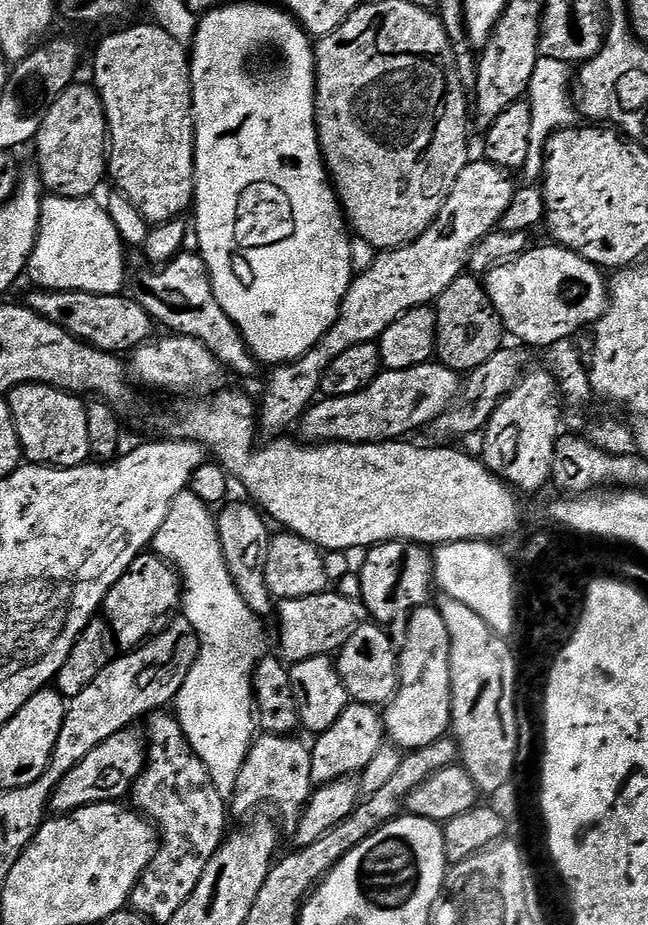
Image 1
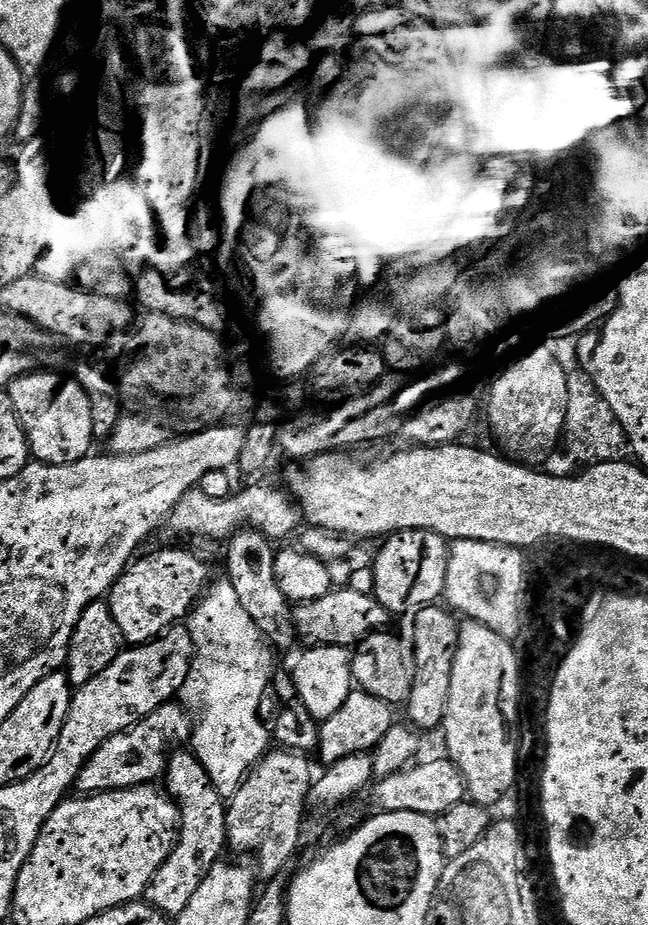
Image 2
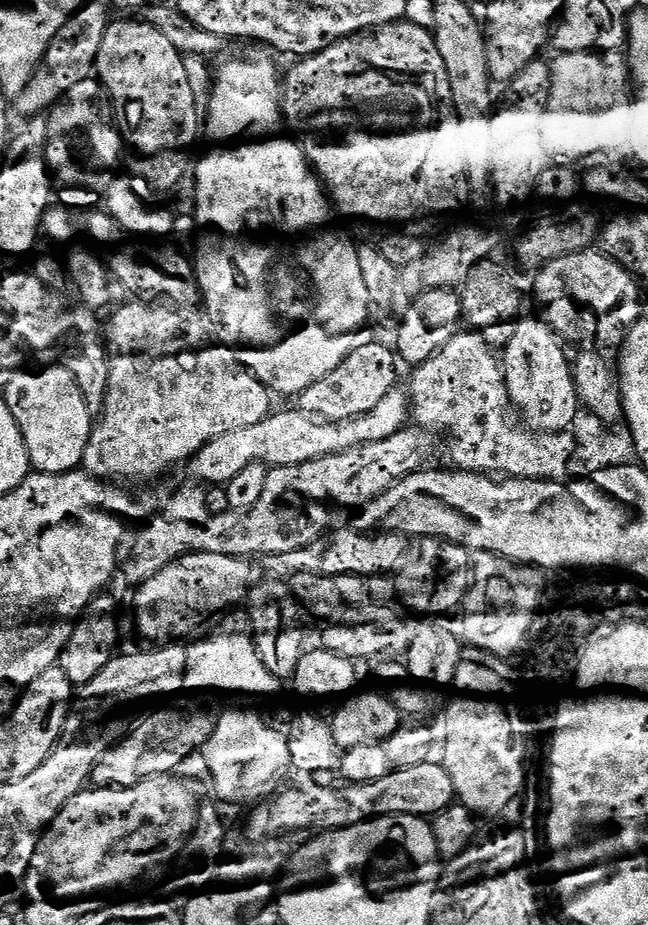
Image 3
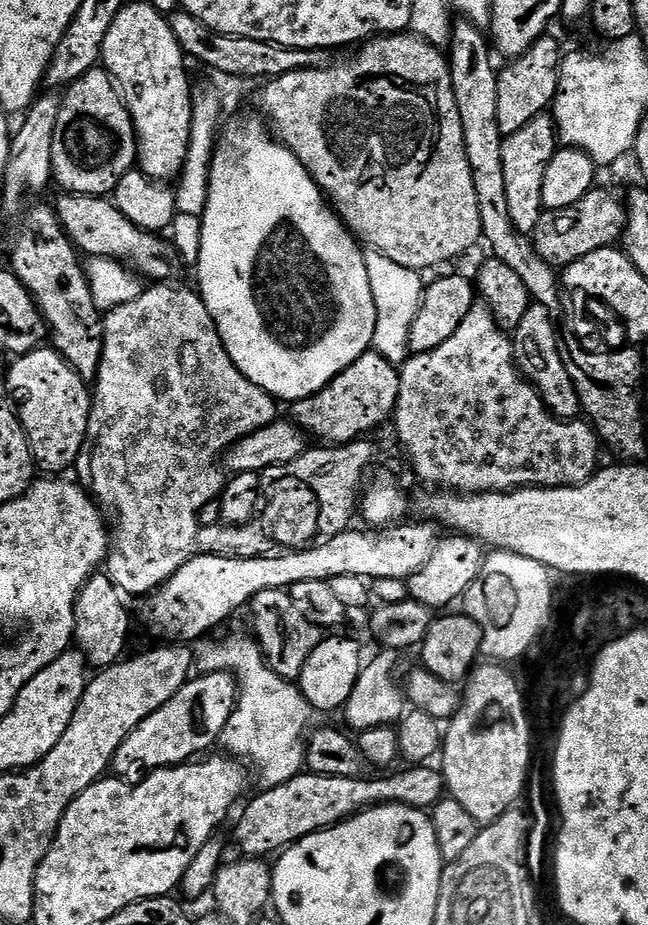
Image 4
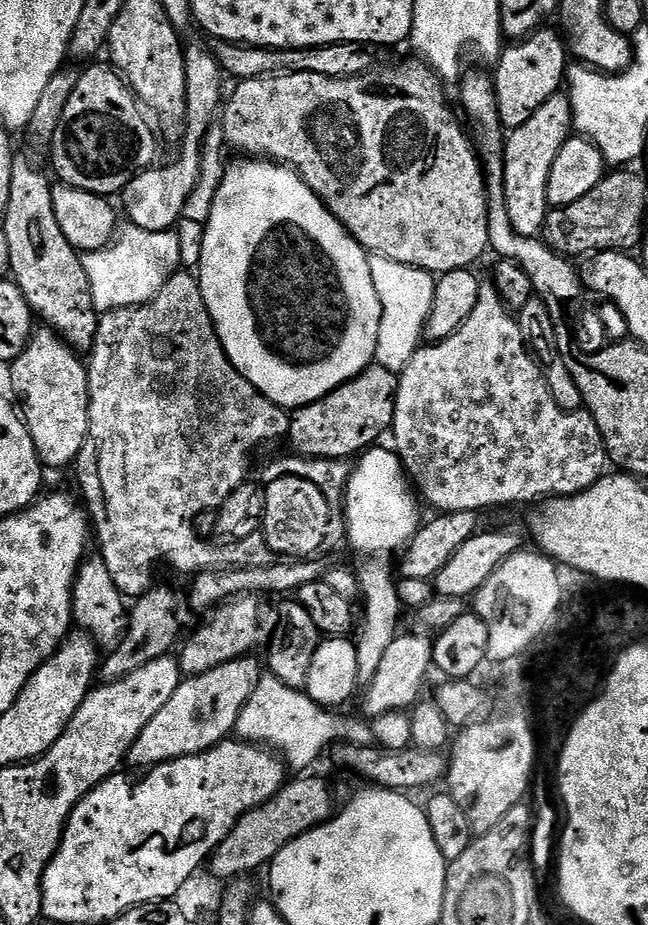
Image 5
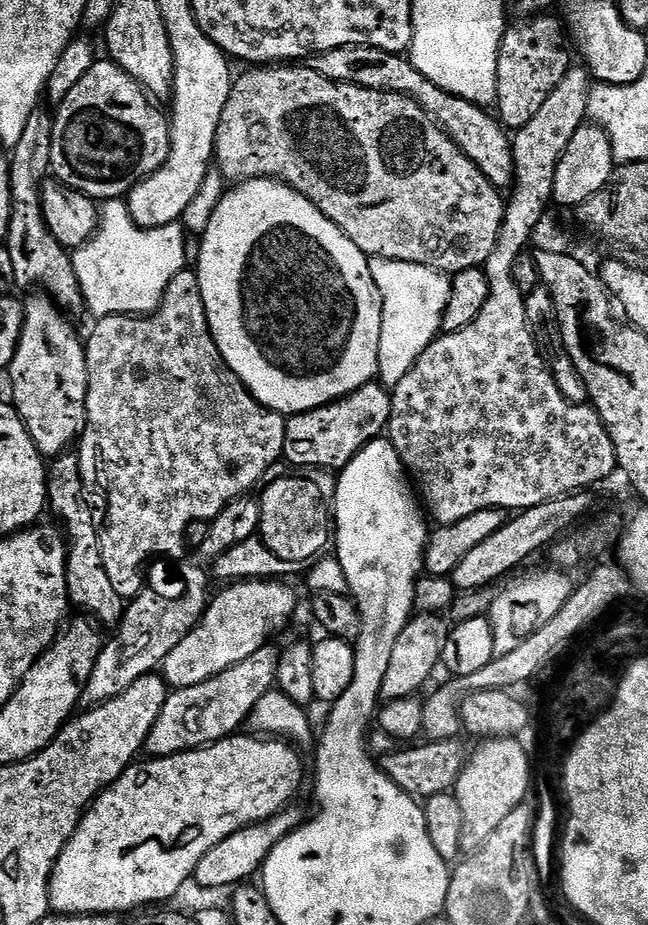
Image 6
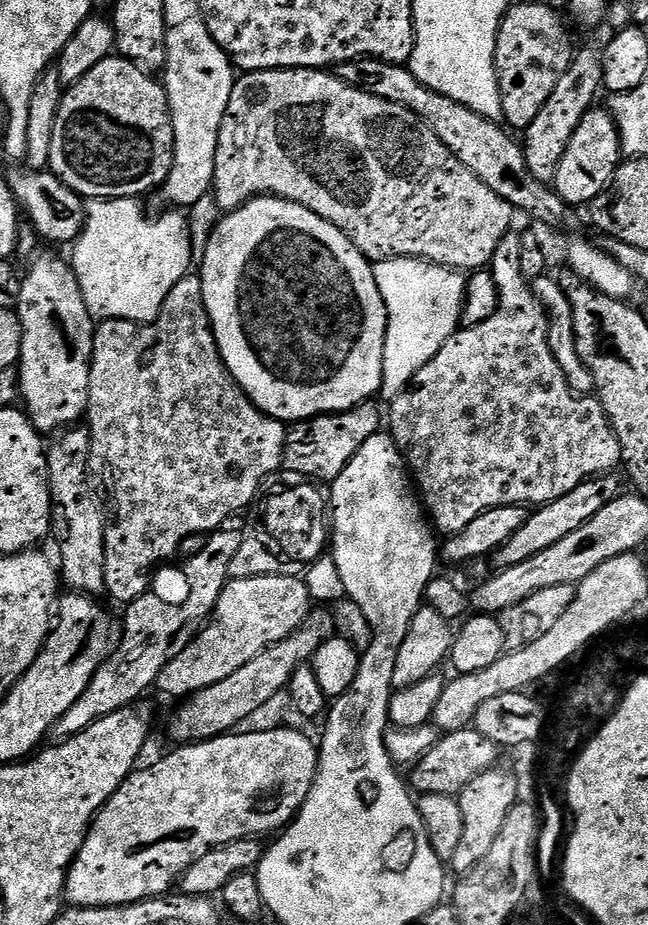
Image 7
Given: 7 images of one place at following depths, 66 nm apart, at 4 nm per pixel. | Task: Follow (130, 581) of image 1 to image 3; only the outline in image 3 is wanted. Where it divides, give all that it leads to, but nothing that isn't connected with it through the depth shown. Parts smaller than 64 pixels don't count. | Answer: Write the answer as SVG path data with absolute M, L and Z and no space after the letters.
M189 552L158 570L149 580L139 581L132 596L136 628L148 640L180 642L183 636L200 628L215 612L245 599L248 589L257 583L251 559L204 552Z

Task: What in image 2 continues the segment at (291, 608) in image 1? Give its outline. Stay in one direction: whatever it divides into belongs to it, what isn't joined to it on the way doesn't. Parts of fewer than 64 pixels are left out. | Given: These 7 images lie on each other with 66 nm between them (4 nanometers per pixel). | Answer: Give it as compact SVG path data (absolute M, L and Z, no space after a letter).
M333 590L326 598L310 604L299 605L295 609L296 635L308 646L351 649L369 634L389 627L390 613L376 601L375 595L367 596L351 590Z

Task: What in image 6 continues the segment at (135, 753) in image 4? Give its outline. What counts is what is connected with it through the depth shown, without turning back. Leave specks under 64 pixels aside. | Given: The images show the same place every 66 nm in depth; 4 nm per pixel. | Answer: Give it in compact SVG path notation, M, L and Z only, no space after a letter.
M266 646L258 650L258 654L250 654L246 662L238 662L238 666L230 666L230 670L206 682L198 682L198 686L169 691L158 714L158 722L154 722L148 735L147 755L152 758L173 756L179 752L203 748L206 744L213 744L239 733L243 729L240 727L244 720L246 724L260 699L277 687L277 663L278 652L275 652L272 646Z

